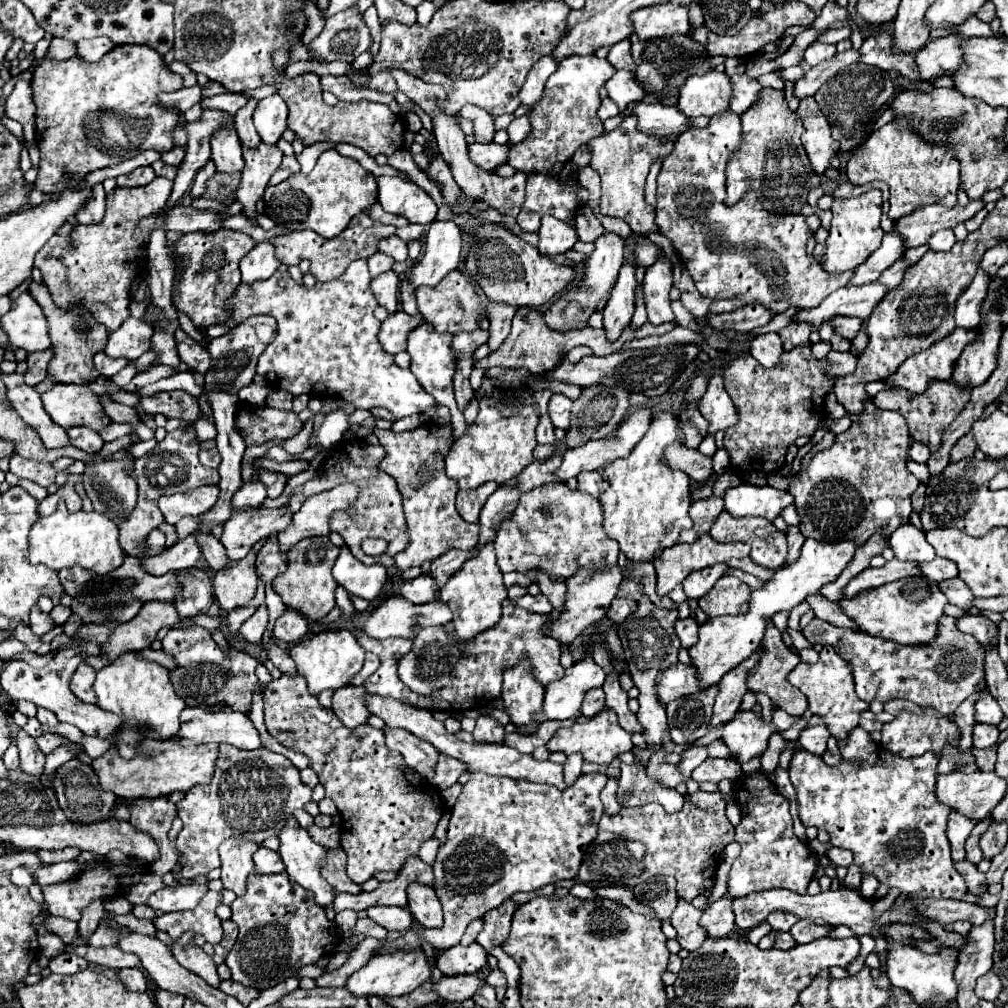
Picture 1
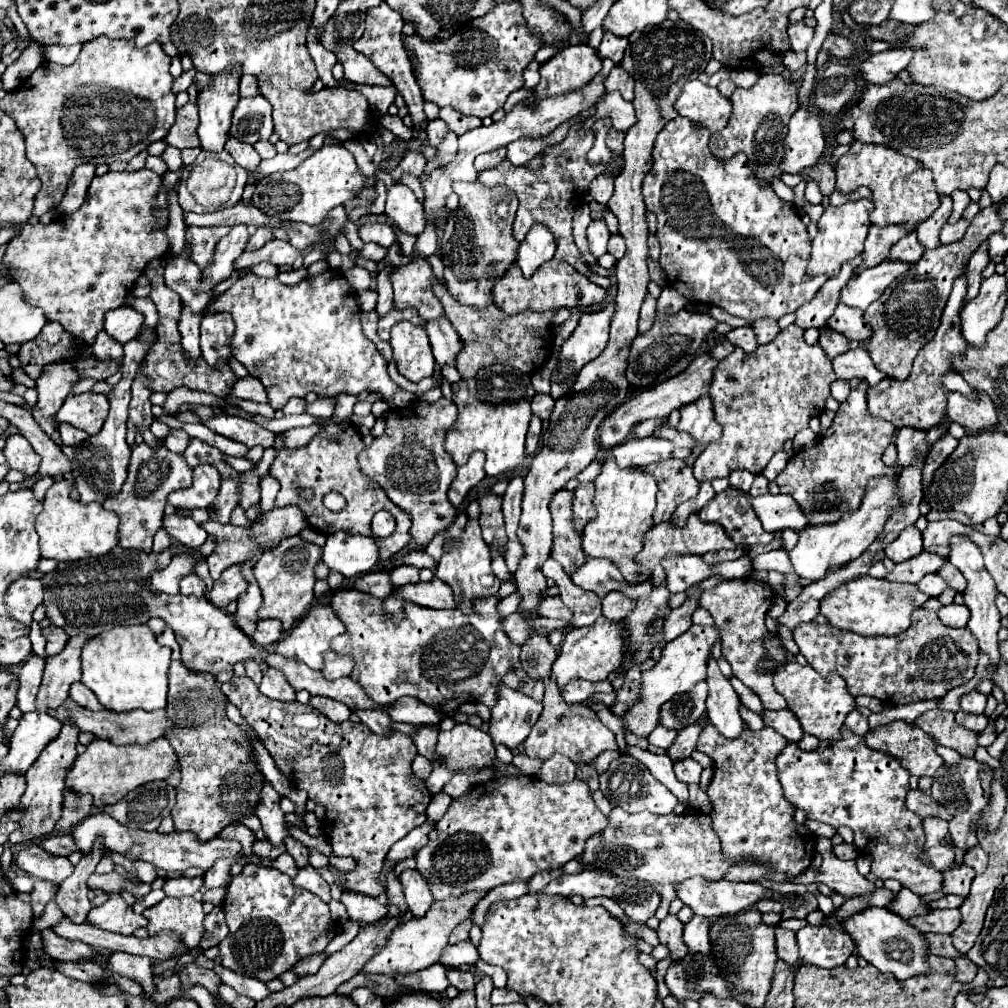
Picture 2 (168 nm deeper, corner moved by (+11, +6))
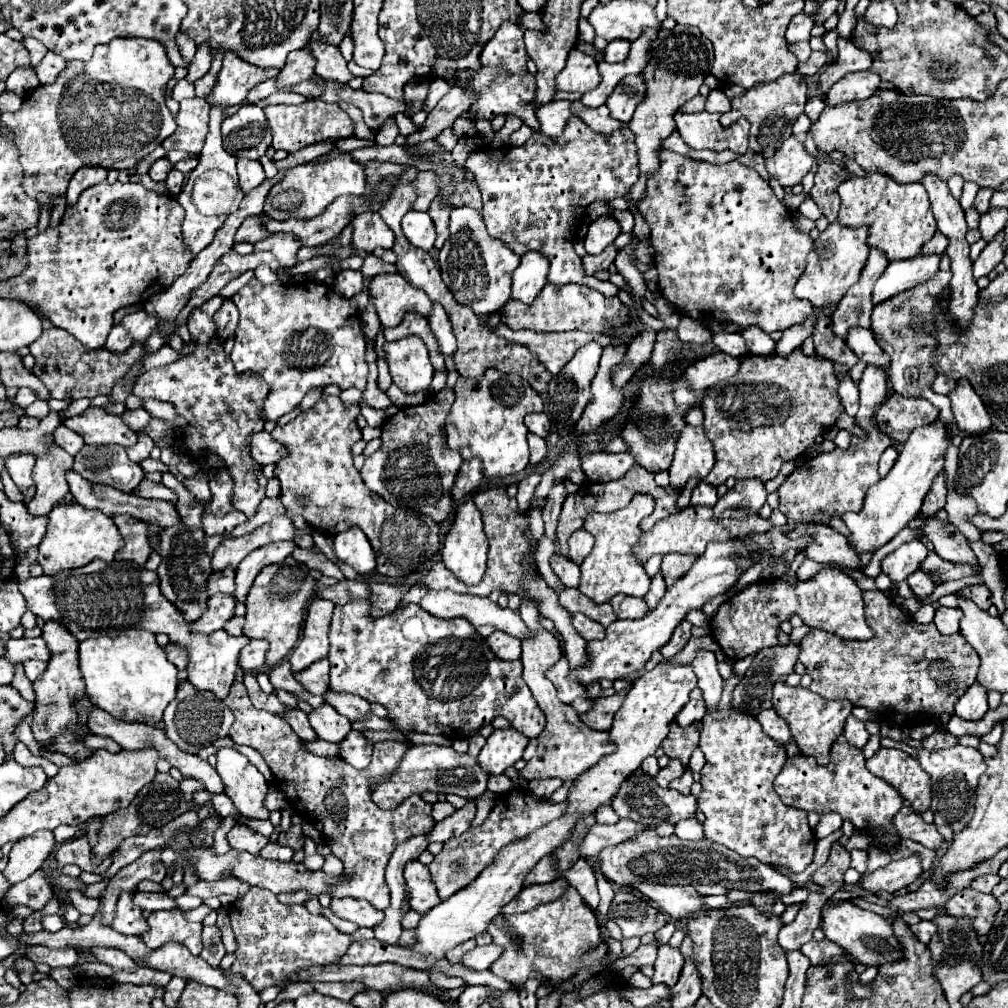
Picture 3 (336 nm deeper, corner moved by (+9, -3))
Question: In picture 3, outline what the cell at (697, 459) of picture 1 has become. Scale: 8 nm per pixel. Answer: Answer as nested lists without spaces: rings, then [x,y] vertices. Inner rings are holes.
[[[594,452],[582,458],[582,470],[590,482],[620,480],[634,464],[636,460],[630,452],[620,452],[620,454]]]

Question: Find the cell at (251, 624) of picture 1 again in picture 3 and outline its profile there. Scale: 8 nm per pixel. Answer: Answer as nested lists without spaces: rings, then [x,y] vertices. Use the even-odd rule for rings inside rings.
[[[278,542],[278,544],[268,544],[266,548],[258,548],[256,552],[252,552],[250,556],[246,556],[240,566],[236,568],[236,590],[234,590],[234,598],[238,602],[246,602],[248,590],[256,578],[256,574],[268,566],[268,564],[276,564],[278,560],[284,560],[286,556],[292,554],[294,550],[294,542]]]

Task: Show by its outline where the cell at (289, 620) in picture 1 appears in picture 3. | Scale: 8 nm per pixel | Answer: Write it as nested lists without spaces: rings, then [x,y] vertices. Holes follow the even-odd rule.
[[[250,640],[250,644],[242,650],[240,656],[240,668],[244,672],[252,672],[264,666],[266,652],[268,652],[268,640]]]

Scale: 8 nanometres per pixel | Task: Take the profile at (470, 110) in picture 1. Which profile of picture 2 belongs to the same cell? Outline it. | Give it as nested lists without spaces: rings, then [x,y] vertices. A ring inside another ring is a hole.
[[[444,107],[444,109],[440,109],[440,119],[446,121],[446,125],[448,125],[456,135],[462,135],[464,131],[470,131],[470,129],[482,125],[480,119],[460,115],[460,113],[458,113],[456,109],[452,109],[452,107]]]

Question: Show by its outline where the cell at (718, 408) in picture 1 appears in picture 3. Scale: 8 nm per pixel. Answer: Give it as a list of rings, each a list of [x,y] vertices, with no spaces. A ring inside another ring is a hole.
[[[686,424],[678,438],[670,470],[670,484],[684,486],[690,476],[704,480],[714,466],[714,446],[704,434],[704,426]]]

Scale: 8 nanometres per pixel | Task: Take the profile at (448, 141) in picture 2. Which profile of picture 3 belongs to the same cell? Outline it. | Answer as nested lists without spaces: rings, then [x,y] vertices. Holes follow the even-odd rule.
[[[434,170],[428,172],[420,172],[414,180],[414,186],[418,190],[418,198],[414,202],[414,210],[428,210],[432,198],[438,194],[438,174]]]

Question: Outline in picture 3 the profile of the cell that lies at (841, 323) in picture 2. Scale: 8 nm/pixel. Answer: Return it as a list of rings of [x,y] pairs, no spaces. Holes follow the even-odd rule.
[[[852,328],[846,336],[846,344],[850,346],[850,350],[854,350],[856,356],[864,358],[866,364],[872,366],[888,366],[888,354],[876,344],[872,330],[868,328]]]

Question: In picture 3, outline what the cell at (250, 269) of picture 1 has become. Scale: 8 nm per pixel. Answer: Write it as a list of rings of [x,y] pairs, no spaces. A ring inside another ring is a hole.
[[[272,234],[264,240],[260,240],[258,244],[254,244],[256,250],[270,250],[280,266],[294,266],[296,264],[296,252],[300,248],[300,242],[294,240],[292,234]]]

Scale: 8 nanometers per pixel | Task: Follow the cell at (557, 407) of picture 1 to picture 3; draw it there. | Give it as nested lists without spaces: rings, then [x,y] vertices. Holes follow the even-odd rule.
[[[532,412],[532,414],[526,416],[526,426],[528,426],[530,432],[546,438],[550,434],[550,426],[552,426],[550,414],[546,414],[546,412]]]

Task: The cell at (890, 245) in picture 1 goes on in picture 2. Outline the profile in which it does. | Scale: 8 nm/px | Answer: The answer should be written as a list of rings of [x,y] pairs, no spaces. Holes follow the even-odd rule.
[[[856,257],[848,263],[844,263],[842,271],[838,277],[832,277],[828,279],[820,291],[814,295],[812,301],[804,303],[804,307],[800,307],[800,311],[796,311],[796,321],[794,325],[802,327],[802,329],[808,329],[808,327],[822,327],[826,325],[826,321],[832,317],[838,301],[840,301],[840,291],[842,287],[848,283],[848,279],[852,277],[854,269],[862,263],[862,257]]]

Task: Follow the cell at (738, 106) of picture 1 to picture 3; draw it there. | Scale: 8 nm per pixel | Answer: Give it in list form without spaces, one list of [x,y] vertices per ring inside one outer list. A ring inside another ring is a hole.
[[[712,90],[706,98],[706,110],[708,112],[718,112],[718,114],[724,114],[730,110],[730,100],[728,96],[722,92],[722,90]]]

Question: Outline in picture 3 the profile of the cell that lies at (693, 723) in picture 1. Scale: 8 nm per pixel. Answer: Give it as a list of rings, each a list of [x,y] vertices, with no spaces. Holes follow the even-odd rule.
[[[696,688],[696,692],[692,694],[690,702],[682,708],[682,712],[676,716],[676,722],[686,728],[698,720],[702,720],[702,716],[706,714],[706,706],[704,706],[704,700],[702,700],[702,692]]]

